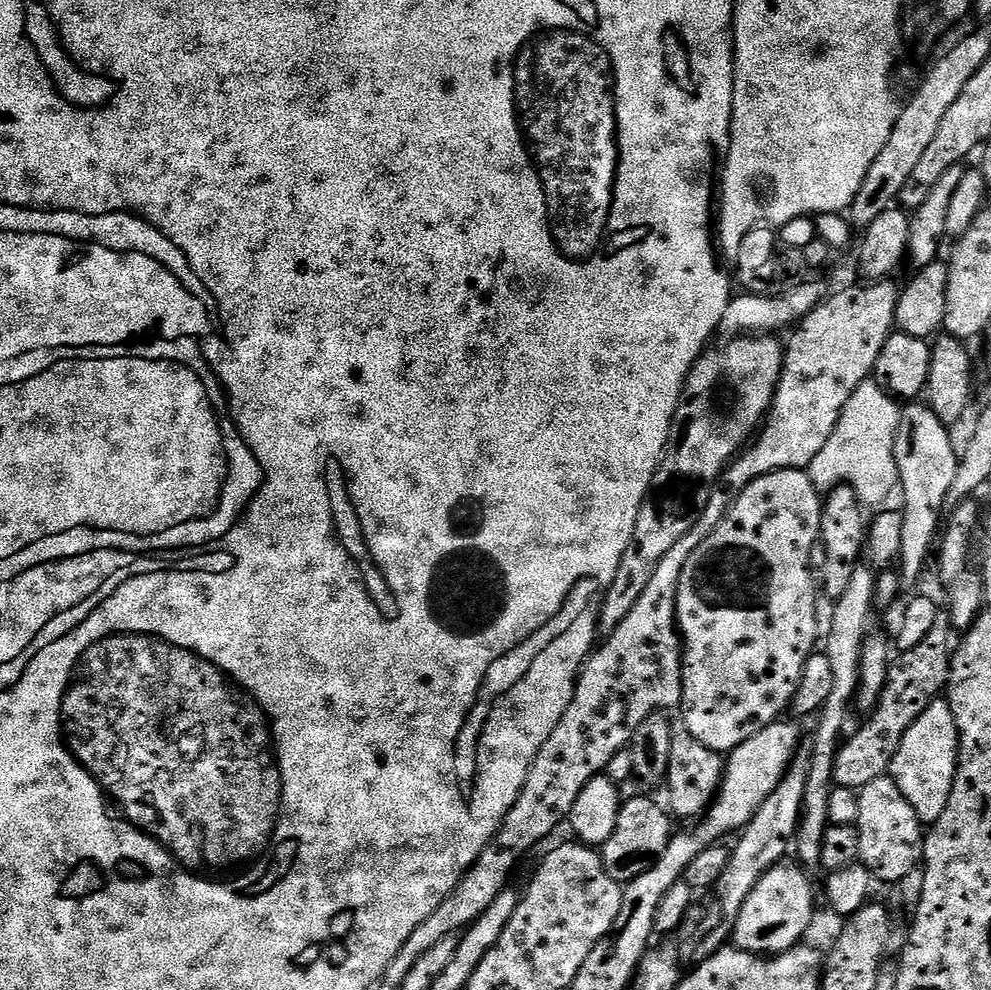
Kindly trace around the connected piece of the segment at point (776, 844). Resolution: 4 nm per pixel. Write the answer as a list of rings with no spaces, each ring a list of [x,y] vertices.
[[[801,746],[792,759],[791,766],[786,774],[778,782],[774,794],[758,806],[758,814],[748,823],[747,828],[739,833],[736,848],[731,849],[732,860],[726,866],[718,885],[718,893],[724,899],[724,912],[728,918],[735,918],[746,898],[750,898],[750,890],[758,886],[762,874],[766,874],[774,865],[781,863],[784,856],[793,847],[796,831],[800,829],[800,814],[804,811],[804,795],[806,784],[810,778],[812,769],[812,749],[808,746]]]

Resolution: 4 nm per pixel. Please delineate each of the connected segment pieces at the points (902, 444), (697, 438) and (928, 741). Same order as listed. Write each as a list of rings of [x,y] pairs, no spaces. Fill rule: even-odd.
[[[912,402],[900,413],[900,426],[896,435],[896,468],[900,471],[899,491],[904,491],[904,529],[898,570],[905,585],[912,584],[924,572],[924,563],[932,552],[936,531],[941,531],[940,515],[949,503],[950,486],[958,474],[960,457],[952,445],[949,425],[943,424],[927,403]]]
[[[772,334],[737,336],[729,339],[725,343],[728,345],[717,352],[705,351],[692,365],[692,373],[688,375],[683,394],[686,412],[688,408],[688,421],[684,424],[680,441],[678,436],[674,451],[661,463],[659,471],[661,477],[668,476],[668,484],[674,491],[680,492],[687,484],[696,484],[699,480],[704,484],[711,480],[719,481],[737,453],[749,443],[750,437],[771,413],[786,351],[785,345],[781,341],[779,344],[776,339]],[[724,383],[728,383],[736,395],[736,406],[732,412],[719,412],[716,409],[716,387]]]
[[[938,698],[906,730],[890,769],[892,781],[902,790],[906,802],[914,806],[920,823],[931,826],[942,818],[950,802],[950,794],[956,777],[956,760],[960,756],[960,731],[947,699]]]

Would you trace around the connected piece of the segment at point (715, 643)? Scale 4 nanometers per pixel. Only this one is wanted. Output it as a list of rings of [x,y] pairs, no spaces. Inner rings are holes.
[[[787,468],[781,472],[771,472],[766,474],[762,478],[758,478],[754,482],[750,482],[750,486],[746,486],[735,497],[736,501],[732,504],[732,509],[727,509],[726,515],[721,520],[720,525],[713,530],[708,536],[704,537],[702,546],[698,549],[690,558],[690,562],[684,568],[684,573],[680,579],[679,598],[676,600],[676,617],[677,623],[680,626],[680,633],[683,640],[683,648],[685,650],[684,656],[684,695],[682,697],[682,708],[685,708],[684,712],[684,724],[688,727],[688,732],[697,740],[698,743],[704,747],[704,750],[708,752],[718,752],[721,754],[727,754],[733,752],[733,750],[746,742],[746,738],[754,738],[754,734],[758,734],[762,730],[766,730],[766,726],[777,723],[781,719],[780,716],[783,712],[787,713],[792,707],[792,700],[796,696],[800,683],[802,682],[802,676],[806,670],[806,662],[812,657],[812,653],[817,651],[818,644],[816,644],[816,638],[818,638],[818,631],[816,625],[816,606],[818,601],[818,580],[812,577],[812,551],[817,551],[818,545],[821,543],[822,537],[820,534],[820,527],[822,526],[822,518],[824,517],[824,500],[822,499],[821,489],[817,488],[816,483],[812,481],[811,475],[807,471],[799,468]]]

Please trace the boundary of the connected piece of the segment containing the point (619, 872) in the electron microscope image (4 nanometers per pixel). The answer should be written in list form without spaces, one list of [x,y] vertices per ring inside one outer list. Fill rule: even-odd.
[[[636,796],[633,800],[625,799],[620,805],[618,826],[614,826],[614,834],[602,845],[602,855],[606,872],[621,886],[626,886],[638,874],[646,874],[662,854],[666,854],[668,843],[674,835],[673,817],[669,815],[656,800],[648,796]],[[665,812],[665,813],[664,813]]]

